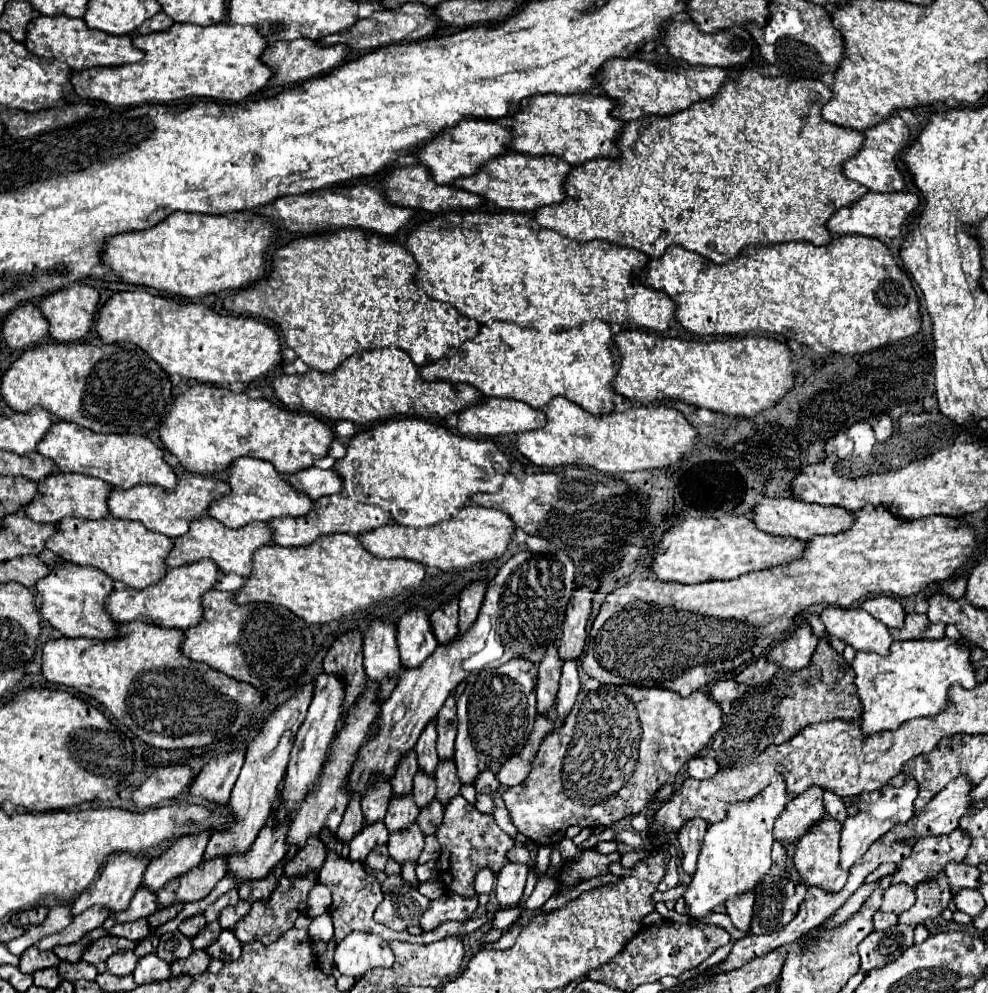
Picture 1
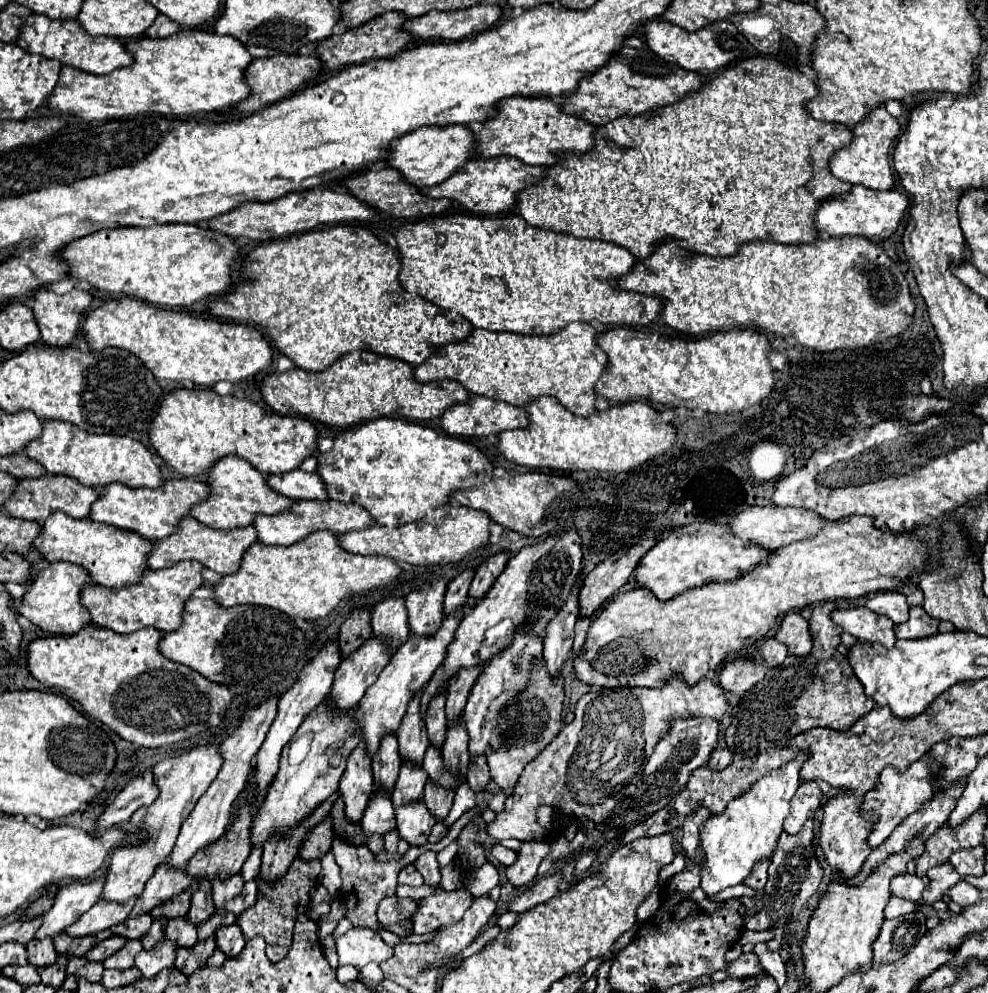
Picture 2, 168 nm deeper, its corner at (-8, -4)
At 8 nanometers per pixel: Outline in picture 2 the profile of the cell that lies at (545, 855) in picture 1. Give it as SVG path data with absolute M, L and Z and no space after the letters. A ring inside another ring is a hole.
M473 808L468 812L464 813L448 830L447 835L435 843L427 843L423 846L410 846L407 853L399 859L399 861L393 861L393 859L379 859L375 853L371 853L367 849L367 845L351 845L349 841L345 841L343 837L335 837L333 839L333 855L335 855L335 861L341 869L341 881L343 881L343 887L341 887L341 895L345 895L345 903L347 903L347 919L353 923L353 927L369 927L369 929L379 929L383 941L391 947L395 947L397 943L415 943L419 944L422 942L431 941L435 937L436 931L431 933L417 935L413 933L408 937L399 937L399 935L393 935L385 929L379 927L379 921L375 917L375 911L377 911L377 905L381 899L389 897L389 895L395 895L395 887L397 887L397 875L403 867L412 864L419 855L424 852L431 850L436 853L443 850L447 845L455 841L462 830L468 822L473 820L473 817L479 816L480 810Z

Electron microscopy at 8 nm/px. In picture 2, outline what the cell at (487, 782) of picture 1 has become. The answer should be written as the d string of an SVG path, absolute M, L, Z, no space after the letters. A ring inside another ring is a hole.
M471 757L469 759L469 769L467 769L467 785L479 793L485 789L485 785L491 781L487 761L485 757Z

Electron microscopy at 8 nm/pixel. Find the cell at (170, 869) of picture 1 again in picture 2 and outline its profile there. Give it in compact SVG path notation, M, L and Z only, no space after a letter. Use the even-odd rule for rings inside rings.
M267 697L265 701L261 701L259 705L247 709L237 725L237 729L221 743L221 753L223 753L223 767L219 769L219 775L215 777L215 781L209 785L209 789L201 795L201 799L197 801L195 809L191 811L191 815L185 819L181 833L177 837L177 843L173 847L173 853L169 857L169 863L173 867L183 867L187 865L187 861L205 845L217 841L229 821L231 821L231 813L233 813L233 805L237 801L237 797L241 795L243 787L245 787L245 779L251 773L251 759L255 757L255 753L261 749L263 745L263 737L267 735L267 729L271 727L271 721L275 719L277 713L277 703L279 697Z

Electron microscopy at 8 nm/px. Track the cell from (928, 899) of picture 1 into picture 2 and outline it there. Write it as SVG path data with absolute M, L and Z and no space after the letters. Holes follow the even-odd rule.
M949 861L943 865L931 867L927 871L927 877L929 877L929 887L923 891L925 905L931 905L933 901L941 899L947 893L947 889L961 879L961 875L955 871L955 867Z

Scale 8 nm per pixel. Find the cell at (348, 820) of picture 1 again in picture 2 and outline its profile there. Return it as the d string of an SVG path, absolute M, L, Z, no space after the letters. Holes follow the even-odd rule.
M359 743L349 755L345 773L339 781L339 791L345 801L345 813L351 821L361 821L373 789L375 781L371 773L371 759L367 755L367 747Z

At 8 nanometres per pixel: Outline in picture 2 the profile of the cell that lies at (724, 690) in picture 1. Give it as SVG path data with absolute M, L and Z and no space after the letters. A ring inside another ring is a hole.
M745 657L731 659L719 673L719 685L733 695L747 693L757 681L761 681L767 673L765 663L757 663Z

